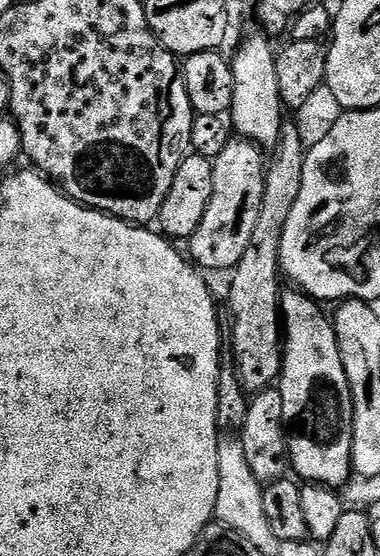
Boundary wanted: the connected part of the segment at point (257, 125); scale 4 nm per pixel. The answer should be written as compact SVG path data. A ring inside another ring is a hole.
M264 35L261 36L253 36L250 40L243 41L241 49L235 54L232 53L235 94L231 109L231 124L238 137L252 140L254 144L260 144L262 149L273 150L276 149L281 137L283 105L279 94L275 48L264 40L266 39Z

